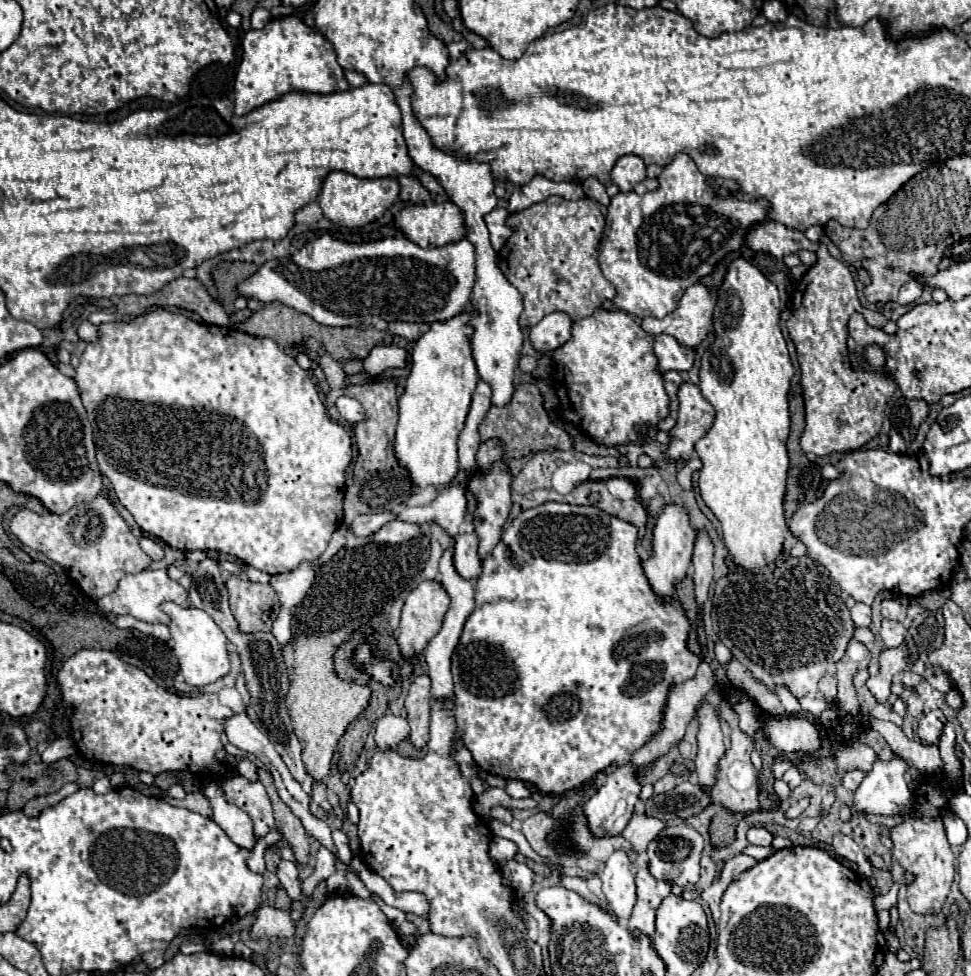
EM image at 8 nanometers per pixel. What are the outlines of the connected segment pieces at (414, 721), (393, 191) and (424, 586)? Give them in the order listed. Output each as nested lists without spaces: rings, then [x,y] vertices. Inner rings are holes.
[[[417,675],[409,687],[405,709],[407,721],[411,725],[411,743],[423,747],[429,741],[429,705],[431,705],[431,681],[427,675]]]
[[[331,171],[323,183],[323,189],[317,201],[319,201],[319,207],[323,209],[323,215],[331,223],[337,223],[343,227],[363,227],[367,223],[381,219],[383,213],[397,201],[397,197],[399,197],[399,183],[393,177],[359,179],[343,171]]]
[[[423,581],[407,595],[403,611],[401,611],[401,633],[397,637],[401,655],[415,657],[425,649],[427,641],[431,641],[437,635],[447,607],[449,607],[449,595],[443,589],[443,585],[437,581]]]

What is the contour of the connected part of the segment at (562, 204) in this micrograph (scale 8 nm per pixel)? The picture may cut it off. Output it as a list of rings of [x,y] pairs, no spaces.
[[[547,197],[541,203],[535,203],[529,209],[509,215],[507,225],[515,229],[515,233],[507,239],[505,247],[499,251],[499,267],[507,281],[519,289],[523,295],[523,315],[521,327],[533,327],[551,311],[565,311],[571,315],[573,321],[589,317],[605,299],[613,299],[615,287],[603,277],[599,269],[599,241],[605,227],[605,217],[599,211],[597,201],[593,199],[577,199],[567,201],[563,197]]]

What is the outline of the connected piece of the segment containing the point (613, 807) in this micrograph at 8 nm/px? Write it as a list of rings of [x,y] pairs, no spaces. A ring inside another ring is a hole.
[[[625,763],[621,767],[615,767],[615,771],[611,771],[611,775],[607,775],[605,785],[599,787],[599,791],[589,801],[583,803],[581,813],[585,815],[587,827],[595,837],[621,835],[621,831],[627,827],[631,815],[635,813],[635,803],[639,801],[639,793],[641,793],[643,801],[647,801],[653,795],[653,785],[651,783],[643,785],[643,791],[641,791],[641,781],[639,781],[637,773],[639,773],[639,769],[633,763]]]

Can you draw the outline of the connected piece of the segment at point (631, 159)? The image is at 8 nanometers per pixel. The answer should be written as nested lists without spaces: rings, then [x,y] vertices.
[[[625,155],[621,157],[613,171],[611,171],[611,181],[619,187],[621,193],[633,191],[637,183],[645,179],[645,163],[637,155]]]

